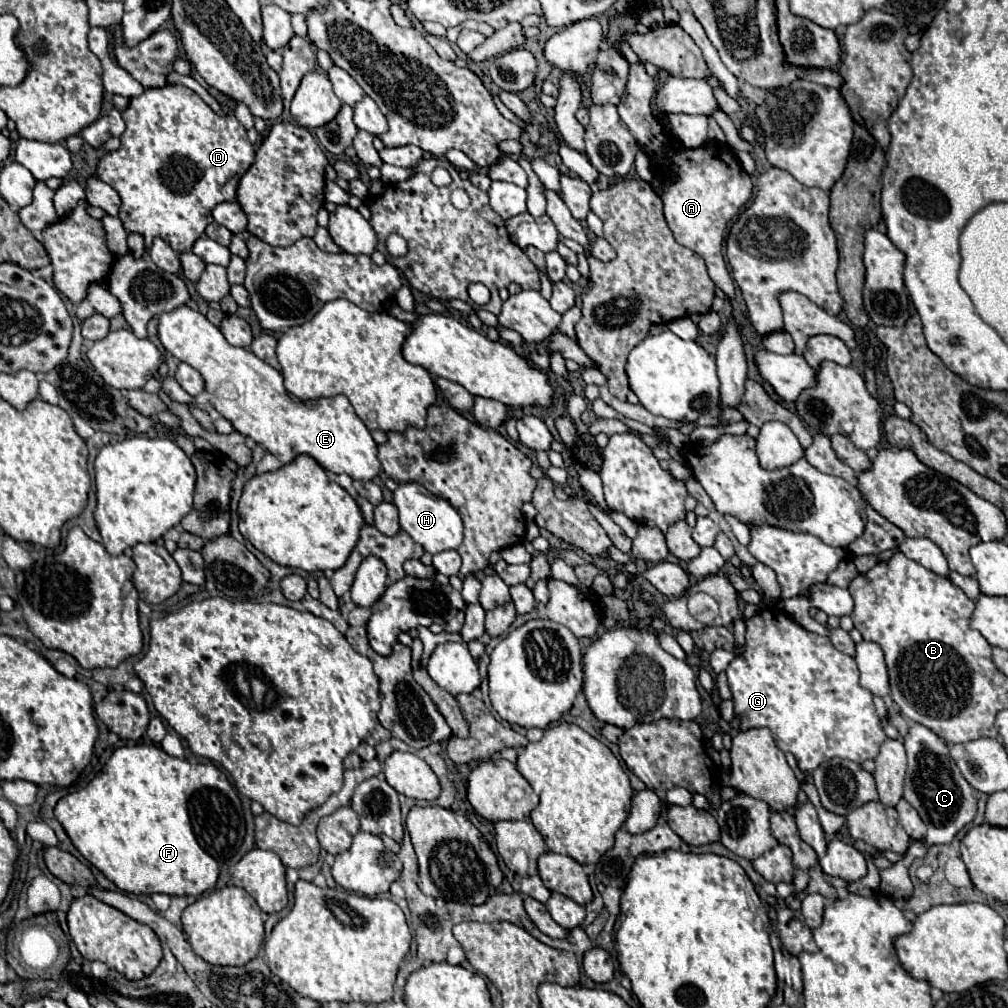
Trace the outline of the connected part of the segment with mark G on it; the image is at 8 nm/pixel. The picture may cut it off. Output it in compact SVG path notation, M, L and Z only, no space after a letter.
M763 609L745 621L745 653L735 657L727 667L729 687L733 693L735 715L741 715L741 731L767 727L781 751L795 755L803 773L813 773L823 761L833 757L863 763L875 759L887 735L881 729L881 719L873 705L873 695L859 685L859 669L855 659L837 651L829 637L815 635L801 625L795 625L783 611Z

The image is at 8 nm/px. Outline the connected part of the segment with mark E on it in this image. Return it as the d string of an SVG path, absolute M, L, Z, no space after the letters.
M183 305L175 311L163 313L159 317L159 339L167 353L175 355L179 361L189 363L193 369L197 369L205 381L205 391L211 395L211 405L233 423L233 427L241 433L257 441L261 447L265 447L271 455L275 455L281 463L291 463L297 455L307 453L311 455L323 469L331 473L347 473L351 479L359 481L371 481L379 475L381 463L377 459L377 443L371 439L369 429L365 423L355 415L355 409L351 407L349 399L345 395L325 397L317 399L313 403L297 401L289 395L289 391L283 385L283 375L255 357L249 349L233 347L223 337L221 329L215 327L205 315L199 311Z

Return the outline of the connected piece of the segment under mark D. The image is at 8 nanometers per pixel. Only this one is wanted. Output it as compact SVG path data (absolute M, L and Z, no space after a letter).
M183 85L145 89L143 95L131 99L129 107L123 111L123 119L127 129L121 135L121 147L99 159L95 175L119 193L119 219L123 221L127 233L143 235L145 251L151 249L151 241L155 237L167 241L177 253L189 251L191 245L205 233L205 227L213 221L211 209L217 203L235 201L239 177L243 177L255 159L247 131L235 119L231 109L227 109L227 117L219 117L199 95Z

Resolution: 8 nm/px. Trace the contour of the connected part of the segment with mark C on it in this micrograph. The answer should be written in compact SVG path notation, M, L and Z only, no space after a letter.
M913 723L909 727L909 733L903 737L905 751L907 751L907 779L905 779L905 799L919 811L923 823L927 825L925 843L927 845L939 845L939 843L951 843L955 835L973 821L977 815L977 797L971 785L961 775L959 767L955 765L947 743L931 733L925 725Z

